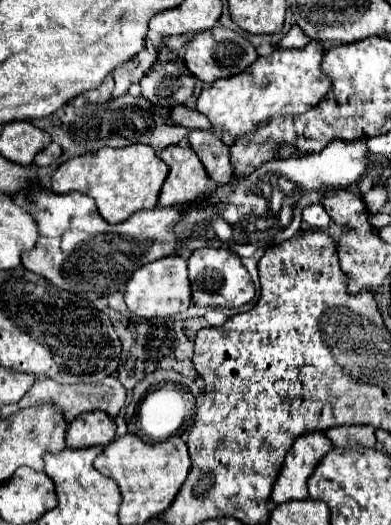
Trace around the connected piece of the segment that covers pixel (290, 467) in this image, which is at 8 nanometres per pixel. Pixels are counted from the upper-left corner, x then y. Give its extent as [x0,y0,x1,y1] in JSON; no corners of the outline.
[270,433,332,505]

